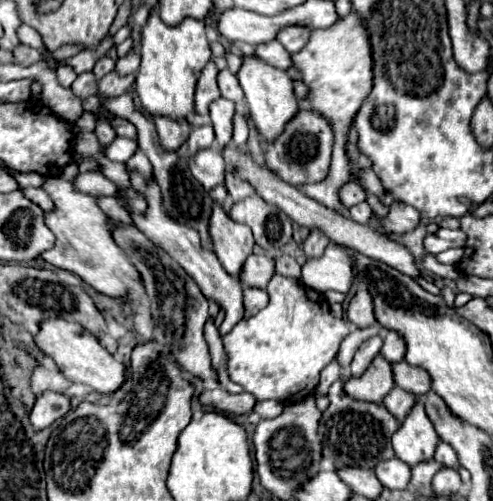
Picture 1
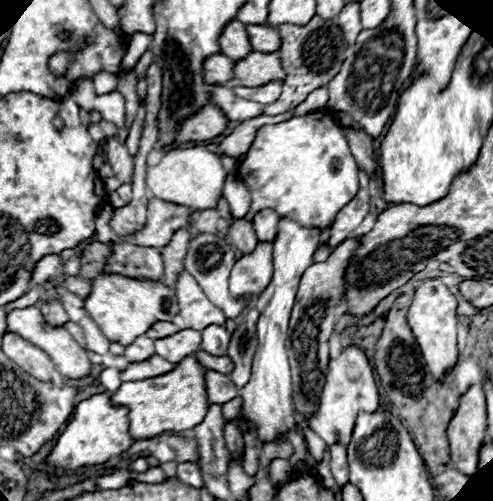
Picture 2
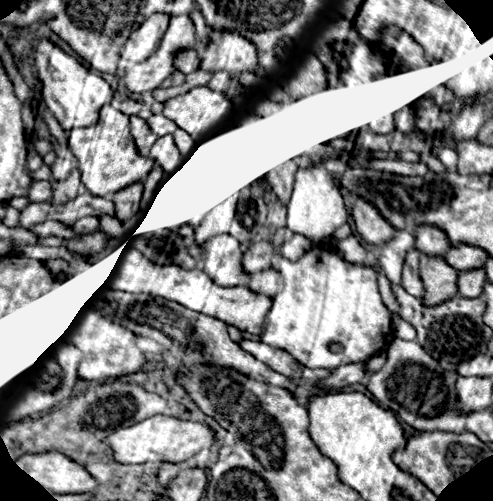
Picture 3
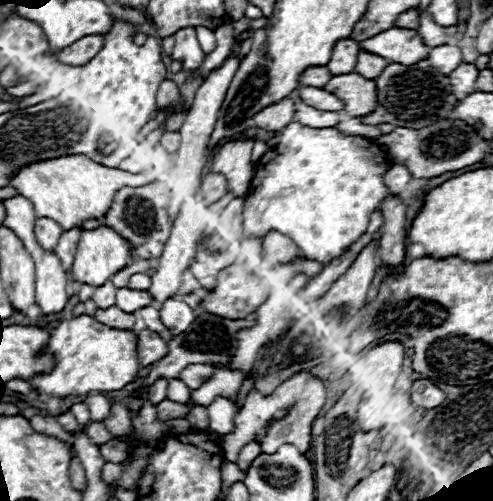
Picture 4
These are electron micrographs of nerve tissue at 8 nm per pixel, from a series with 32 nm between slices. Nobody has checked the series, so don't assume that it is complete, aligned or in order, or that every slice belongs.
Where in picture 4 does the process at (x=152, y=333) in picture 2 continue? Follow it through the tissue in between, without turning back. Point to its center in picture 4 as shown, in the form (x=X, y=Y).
(x=138, y=280)

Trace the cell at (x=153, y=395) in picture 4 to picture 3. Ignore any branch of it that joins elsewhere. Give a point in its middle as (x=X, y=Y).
(x=85, y=225)

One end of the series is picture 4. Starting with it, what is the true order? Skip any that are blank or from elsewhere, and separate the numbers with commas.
4, 1, 3, 2

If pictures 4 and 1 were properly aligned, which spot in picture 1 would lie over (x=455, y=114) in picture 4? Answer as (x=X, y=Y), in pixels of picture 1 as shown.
(x=322, y=467)

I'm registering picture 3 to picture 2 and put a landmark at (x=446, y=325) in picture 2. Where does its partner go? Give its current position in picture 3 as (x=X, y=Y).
(x=149, y=453)

